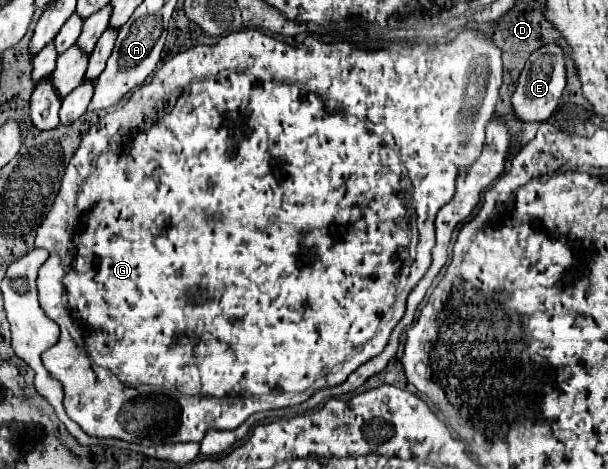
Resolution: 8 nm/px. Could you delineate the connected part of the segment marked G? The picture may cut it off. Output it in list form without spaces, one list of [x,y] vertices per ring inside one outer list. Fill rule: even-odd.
[[[242,30],[242,32],[234,32],[224,36],[218,44],[214,46],[194,46],[190,50],[184,50],[180,54],[176,54],[174,58],[166,60],[162,64],[162,68],[150,78],[150,82],[142,84],[140,88],[136,88],[132,92],[132,96],[124,102],[122,108],[102,116],[90,130],[88,134],[82,138],[80,148],[76,150],[76,154],[72,156],[66,174],[64,174],[64,186],[60,186],[58,196],[52,204],[52,208],[48,210],[46,218],[42,220],[38,234],[36,234],[36,248],[46,248],[50,252],[50,258],[42,264],[40,272],[38,272],[38,298],[40,298],[40,306],[44,310],[44,314],[54,320],[62,334],[60,340],[42,354],[42,362],[46,366],[46,370],[62,382],[64,386],[64,408],[66,414],[90,436],[96,438],[118,438],[118,440],[126,440],[126,442],[136,442],[136,444],[144,444],[144,446],[160,446],[160,444],[174,444],[174,442],[200,442],[204,438],[204,434],[208,432],[208,428],[214,430],[234,430],[238,428],[248,416],[252,416],[254,412],[264,412],[264,410],[274,410],[274,408],[286,408],[286,406],[296,406],[306,402],[314,392],[322,390],[322,388],[332,388],[342,384],[358,366],[362,366],[364,362],[368,362],[370,358],[378,356],[384,346],[388,344],[390,332],[394,330],[394,326],[402,320],[404,316],[404,308],[406,308],[406,296],[410,294],[410,290],[418,284],[418,280],[424,276],[424,272],[430,266],[430,250],[434,246],[434,218],[438,214],[438,210],[448,204],[454,196],[454,188],[456,188],[456,178],[460,174],[460,166],[468,168],[482,150],[484,144],[484,130],[488,126],[488,122],[494,116],[494,108],[498,102],[498,92],[502,86],[502,58],[500,58],[500,50],[486,40],[482,34],[472,32],[472,30],[464,30],[456,40],[452,40],[450,44],[416,44],[416,46],[400,46],[394,44],[386,50],[378,50],[378,52],[364,52],[360,48],[352,48],[350,44],[344,42],[336,42],[336,44],[324,44],[312,36],[308,36],[302,44],[290,46],[282,40],[276,40],[260,30]],[[162,392],[164,396],[168,396],[172,402],[176,404],[162,404]],[[206,414],[214,414],[214,424],[208,426],[204,424],[204,416]]]

